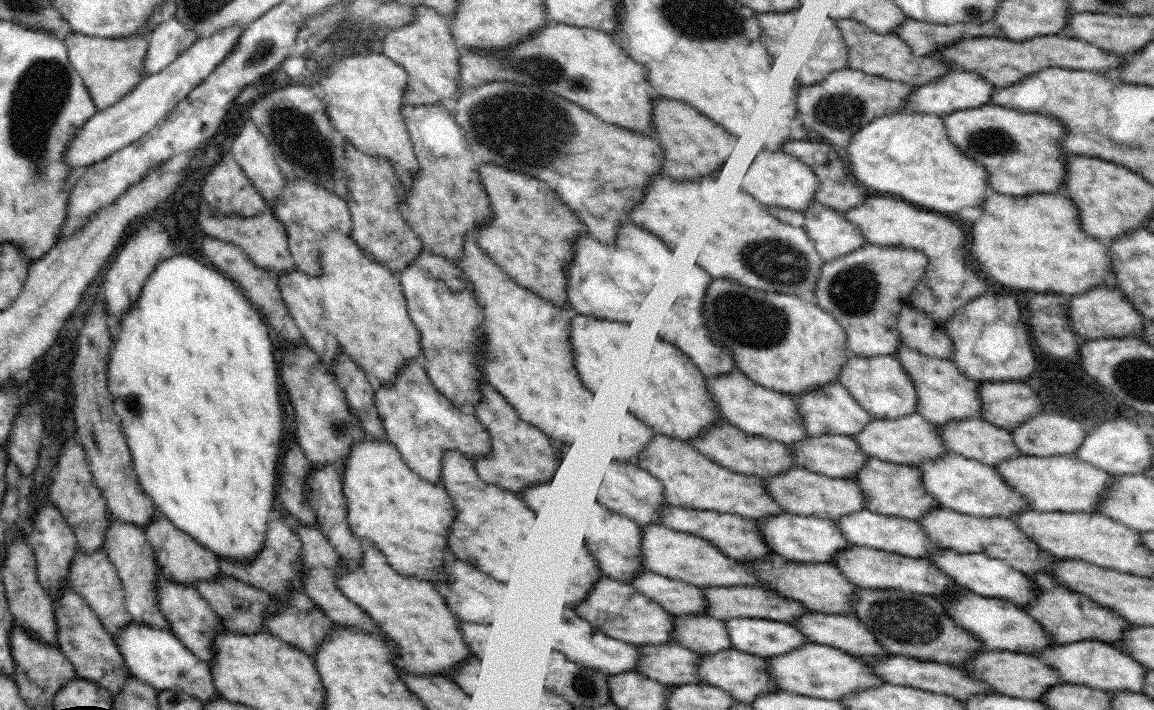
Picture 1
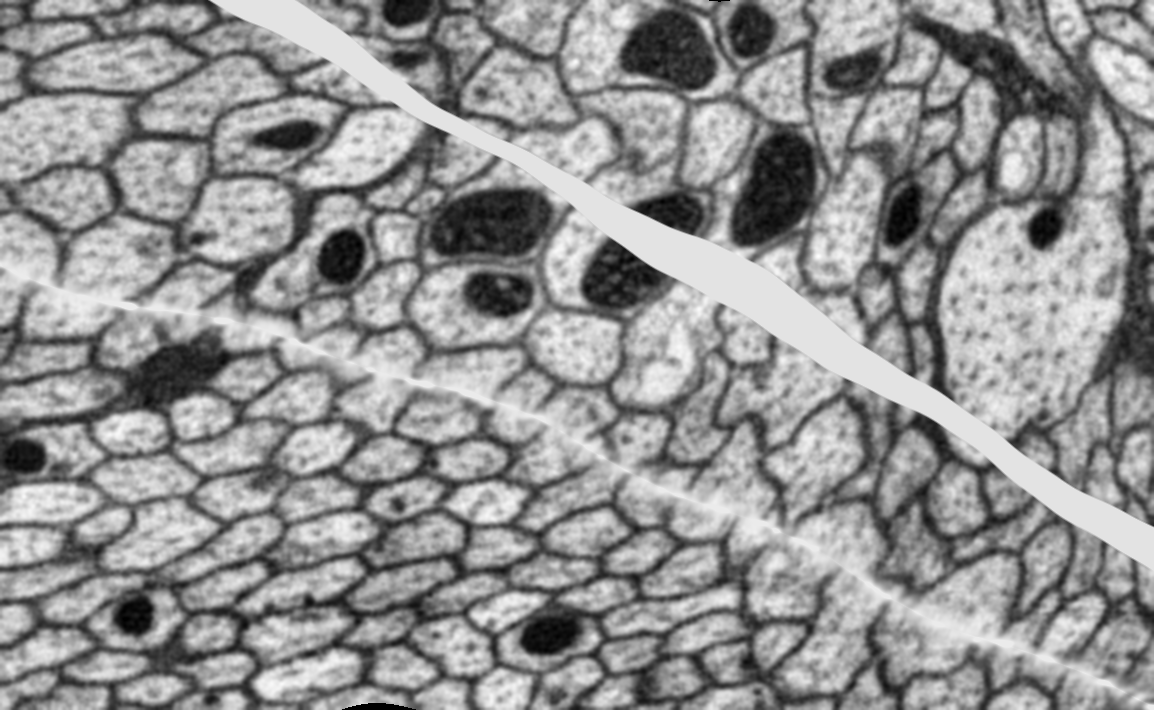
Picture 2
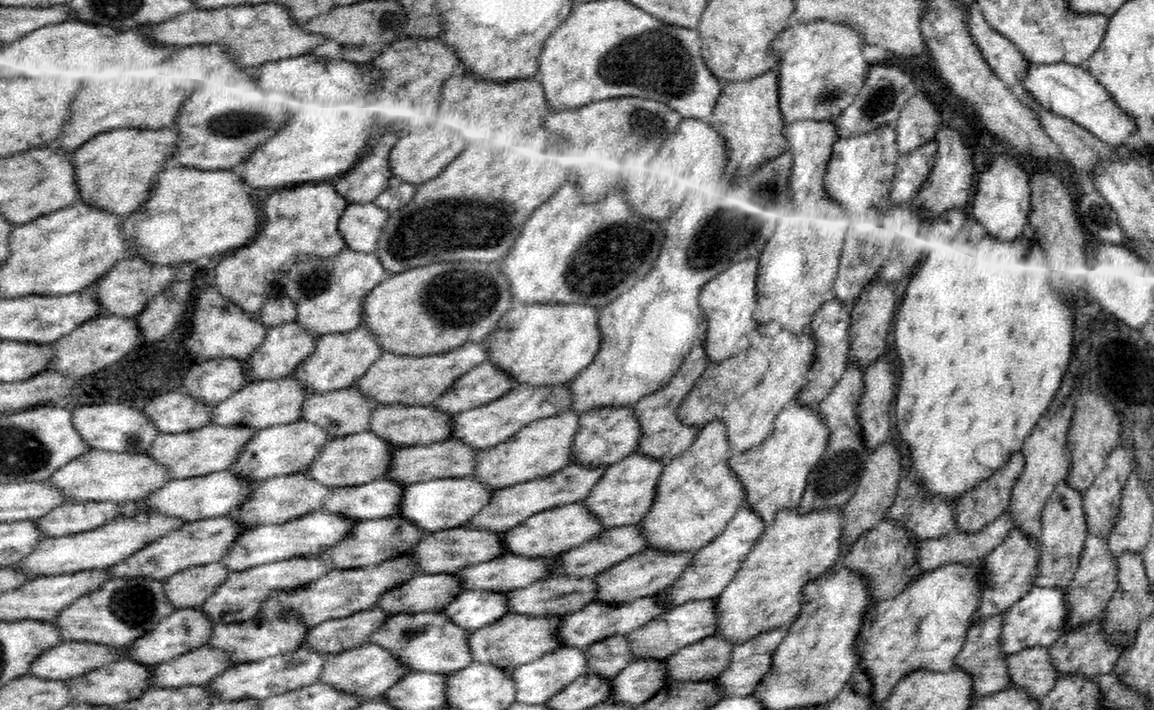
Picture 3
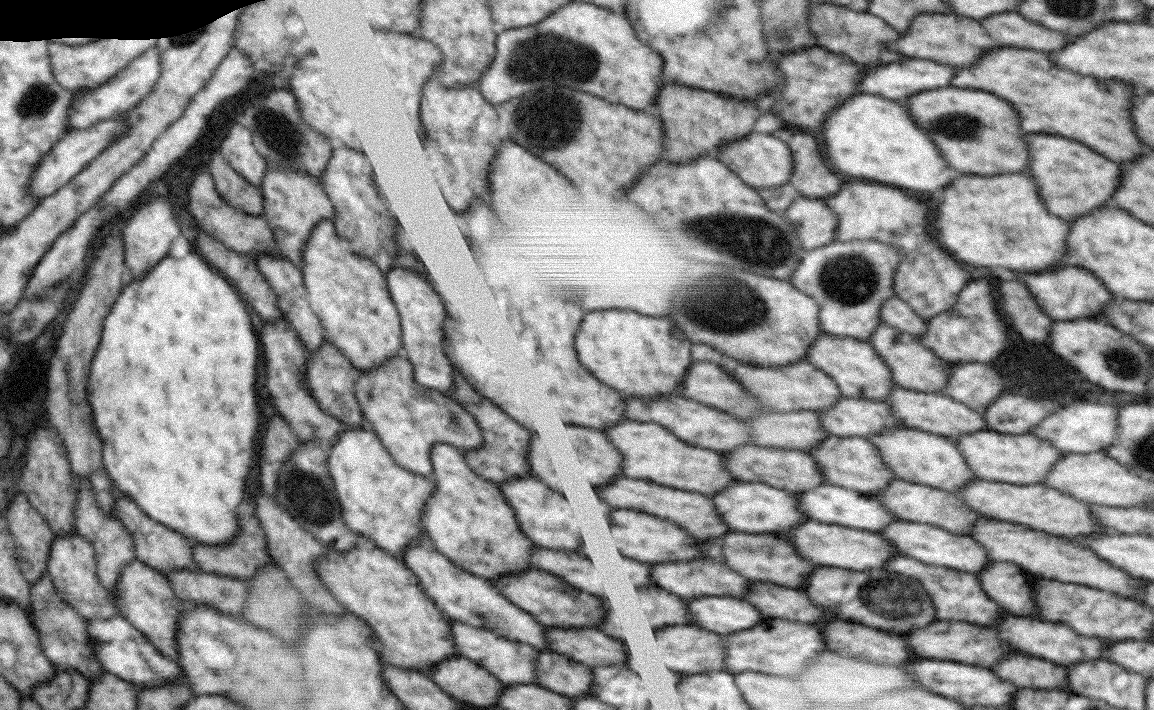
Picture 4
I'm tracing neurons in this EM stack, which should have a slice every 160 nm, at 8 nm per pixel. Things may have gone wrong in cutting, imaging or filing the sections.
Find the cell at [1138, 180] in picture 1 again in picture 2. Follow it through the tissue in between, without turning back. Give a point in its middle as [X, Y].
[156, 176]

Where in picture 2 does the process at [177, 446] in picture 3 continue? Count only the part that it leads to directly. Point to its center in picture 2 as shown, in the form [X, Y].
[247, 446]

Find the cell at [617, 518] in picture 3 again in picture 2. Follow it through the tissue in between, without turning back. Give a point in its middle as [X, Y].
[644, 498]

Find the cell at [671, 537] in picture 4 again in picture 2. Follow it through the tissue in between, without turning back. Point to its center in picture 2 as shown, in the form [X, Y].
[589, 533]

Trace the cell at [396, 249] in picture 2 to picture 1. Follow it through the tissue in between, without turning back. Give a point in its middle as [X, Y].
[835, 237]

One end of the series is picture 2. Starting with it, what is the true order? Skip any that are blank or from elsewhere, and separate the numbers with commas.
2, 3, 4, 1

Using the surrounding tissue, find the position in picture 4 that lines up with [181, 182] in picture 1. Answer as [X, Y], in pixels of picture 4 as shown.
[188, 196]

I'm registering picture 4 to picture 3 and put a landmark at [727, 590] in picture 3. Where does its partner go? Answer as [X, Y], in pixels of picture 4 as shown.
[406, 597]

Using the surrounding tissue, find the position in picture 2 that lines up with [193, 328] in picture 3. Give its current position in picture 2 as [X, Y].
[187, 334]

